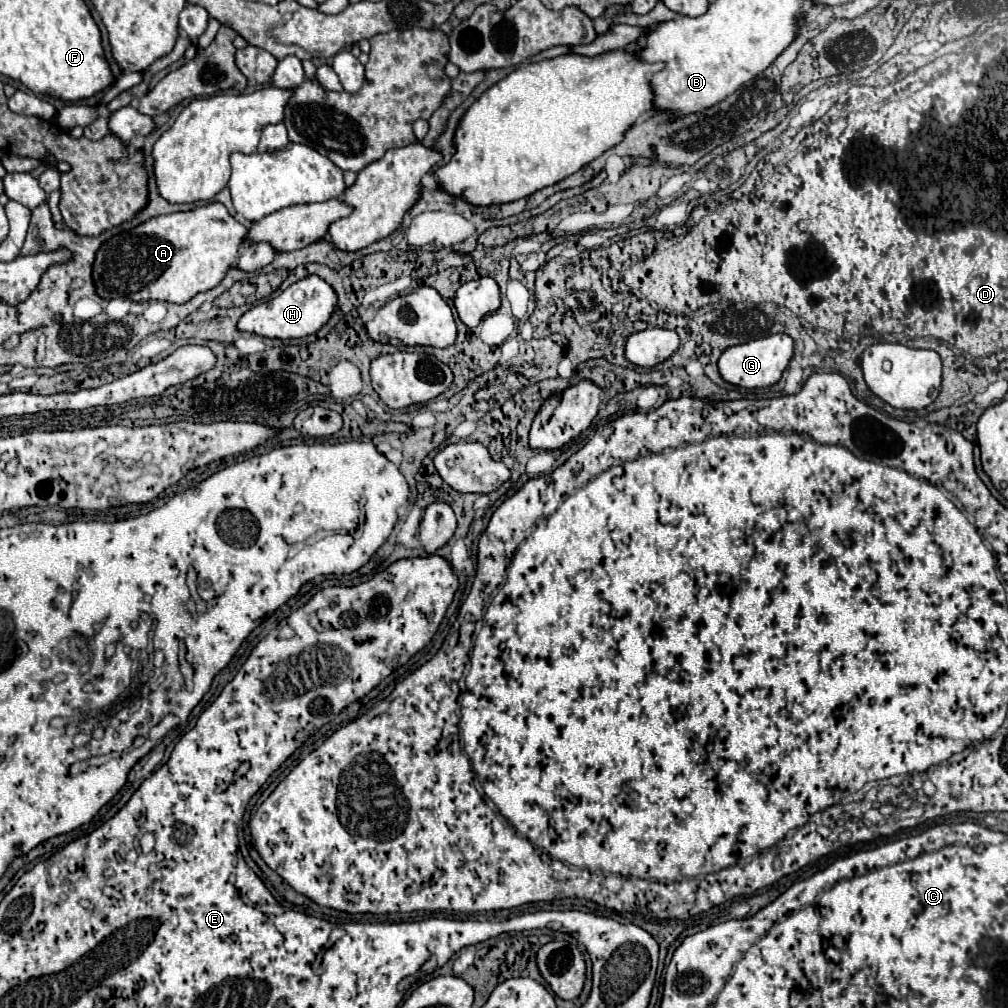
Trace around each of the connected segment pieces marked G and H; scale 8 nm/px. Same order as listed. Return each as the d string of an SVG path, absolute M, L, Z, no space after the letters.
M785 333L769 335L763 339L755 339L755 341L749 341L743 345L733 345L733 347L725 349L719 359L719 373L725 381L739 385L739 387L747 387L747 389L769 387L781 379L791 357L793 357L793 339Z
M307 275L299 279L297 283L289 285L283 293L279 293L275 299L263 301L255 307L251 307L241 319L239 319L239 331L255 333L261 337L277 337L277 339L295 339L317 333L333 315L337 307L337 293L333 287L323 281L319 275Z

